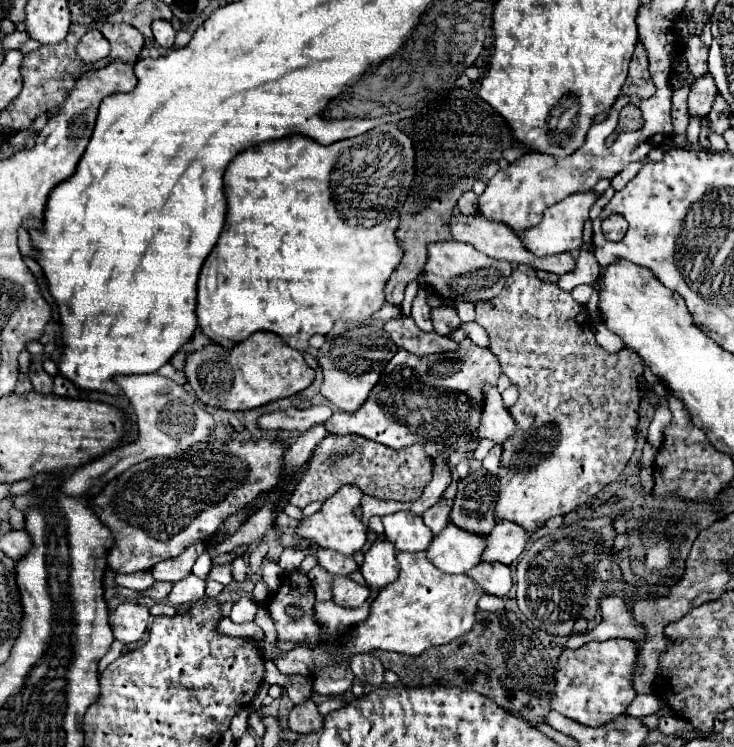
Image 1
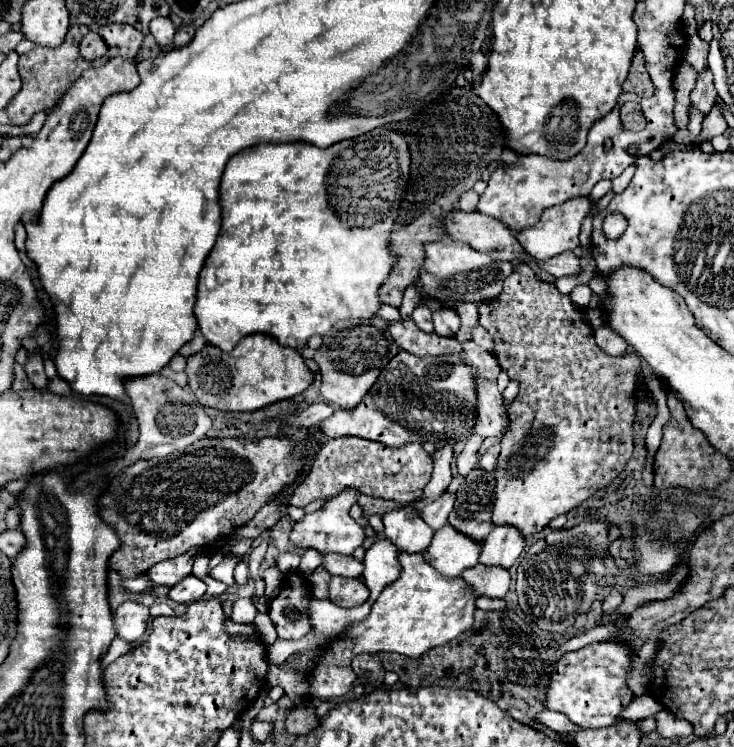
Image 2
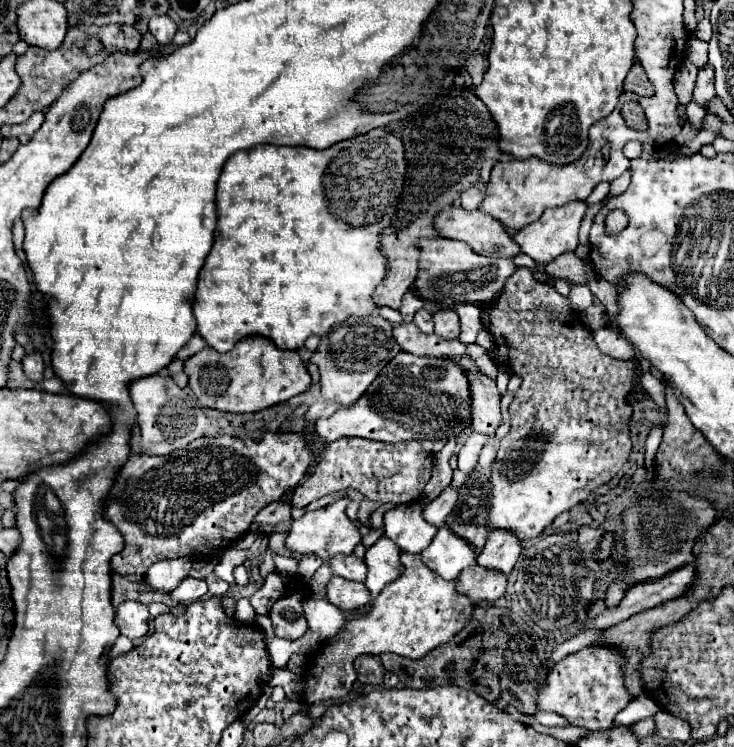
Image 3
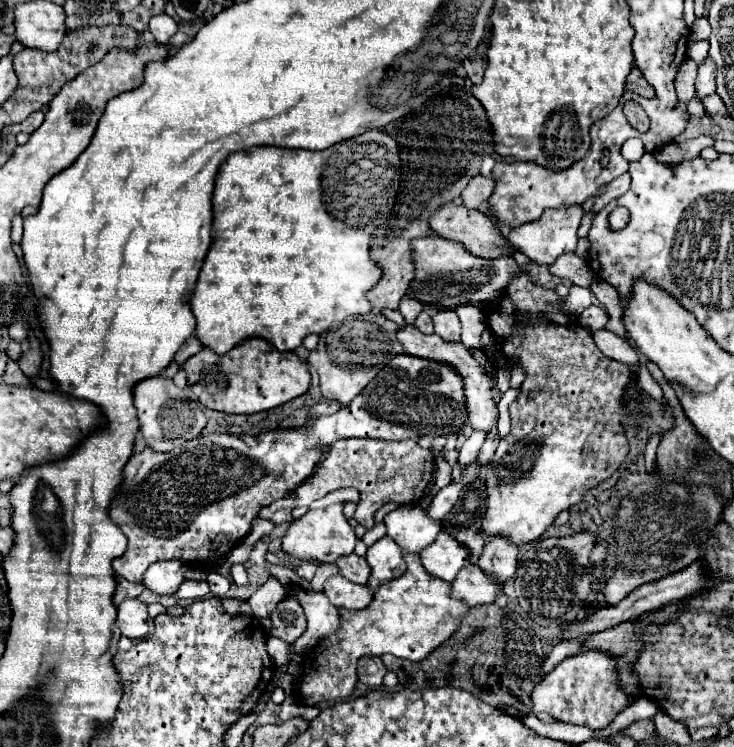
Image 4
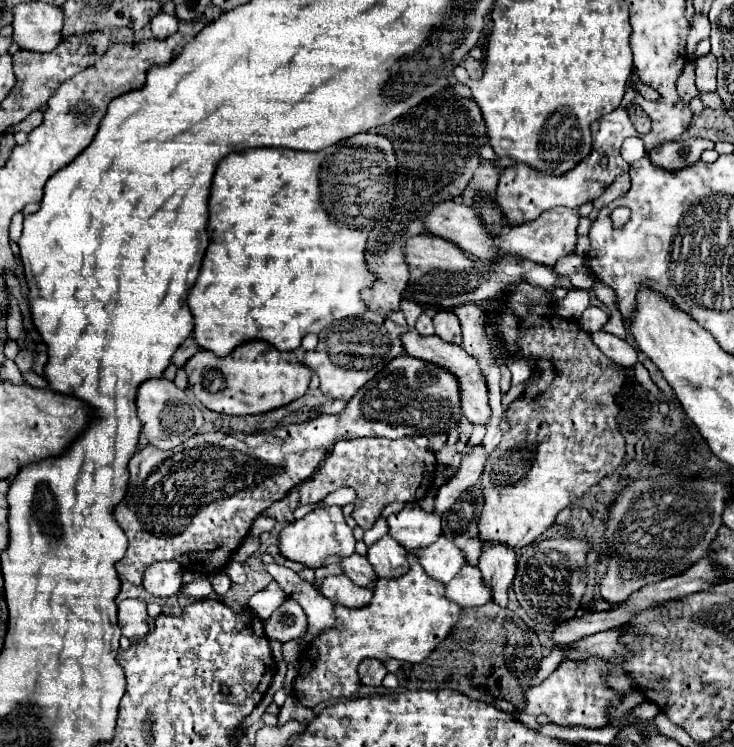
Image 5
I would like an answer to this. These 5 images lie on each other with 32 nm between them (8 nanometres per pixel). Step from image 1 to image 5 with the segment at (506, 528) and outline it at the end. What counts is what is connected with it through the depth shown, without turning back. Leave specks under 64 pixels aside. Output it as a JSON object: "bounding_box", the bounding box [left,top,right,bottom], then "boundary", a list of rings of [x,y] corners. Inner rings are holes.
{"bounding_box":[478,544,516,606],"boundary":[[[488,544],[482,550],[478,566],[486,584],[494,590],[494,602],[498,606],[506,606],[506,588],[512,584],[516,572],[516,550],[504,548],[504,544]]]}

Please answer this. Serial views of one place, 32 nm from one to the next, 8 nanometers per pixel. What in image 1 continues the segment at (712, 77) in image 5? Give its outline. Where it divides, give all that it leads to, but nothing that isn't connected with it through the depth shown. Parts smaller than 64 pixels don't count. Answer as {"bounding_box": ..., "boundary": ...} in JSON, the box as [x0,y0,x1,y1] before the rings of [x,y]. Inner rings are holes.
{"bounding_box":[688,74,716,118],"boundary":[[[708,74],[700,80],[696,80],[690,88],[688,94],[688,114],[696,116],[696,118],[704,118],[710,114],[712,104],[714,104],[714,96],[716,96],[716,84],[714,78]]]}

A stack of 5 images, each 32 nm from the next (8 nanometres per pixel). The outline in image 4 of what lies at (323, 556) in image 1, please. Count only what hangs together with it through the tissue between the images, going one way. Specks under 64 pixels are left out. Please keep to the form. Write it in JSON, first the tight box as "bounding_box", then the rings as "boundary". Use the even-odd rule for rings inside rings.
{"bounding_box":[334,554,370,584],"boundary":[[[350,554],[350,556],[340,556],[340,560],[334,562],[338,568],[338,574],[356,582],[356,584],[366,584],[368,582],[368,574],[370,574],[370,566],[364,558]]]}

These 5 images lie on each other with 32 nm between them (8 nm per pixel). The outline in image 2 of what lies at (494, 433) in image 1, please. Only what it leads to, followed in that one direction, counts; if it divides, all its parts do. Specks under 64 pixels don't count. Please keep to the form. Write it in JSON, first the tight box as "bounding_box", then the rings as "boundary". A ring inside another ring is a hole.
{"bounding_box":[476,380,510,438],"boundary":[[[478,380],[476,412],[478,412],[476,434],[480,434],[482,438],[502,438],[504,434],[510,432],[510,420],[496,384],[488,380]]]}

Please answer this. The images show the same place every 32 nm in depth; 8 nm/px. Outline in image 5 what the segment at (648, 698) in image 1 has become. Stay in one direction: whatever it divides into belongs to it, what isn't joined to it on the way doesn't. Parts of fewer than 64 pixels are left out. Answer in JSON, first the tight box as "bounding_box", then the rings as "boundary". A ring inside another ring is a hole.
{"bounding_box":[634,700,660,720],"boundary":[[[644,700],[644,704],[640,704],[640,708],[636,708],[634,716],[640,720],[652,720],[658,712],[660,712],[660,708],[656,704],[652,704],[650,700]]]}

